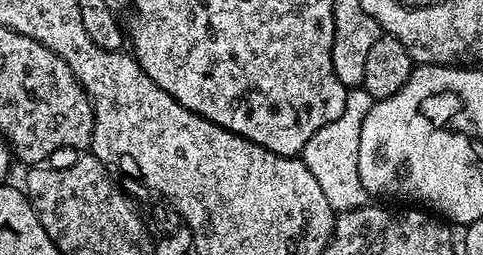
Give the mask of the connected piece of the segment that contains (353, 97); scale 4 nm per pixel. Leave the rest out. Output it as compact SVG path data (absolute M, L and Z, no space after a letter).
M363 87L349 88L342 115L338 115L334 123L326 123L322 131L314 131L302 154L306 167L310 167L310 175L314 175L322 186L330 207L337 214L358 209L369 200L368 192L362 187L362 179L358 179L358 139L362 135L362 121L366 119L372 103L371 95Z

